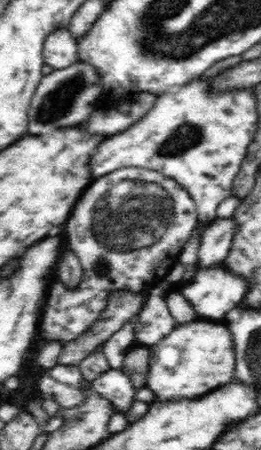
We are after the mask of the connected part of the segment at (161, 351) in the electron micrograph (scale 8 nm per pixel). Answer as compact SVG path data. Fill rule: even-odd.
M205 319L193 320L175 326L169 335L147 349L150 357L146 382L155 393L155 401L203 398L233 381L235 351L231 347L231 331L225 325L207 323Z

